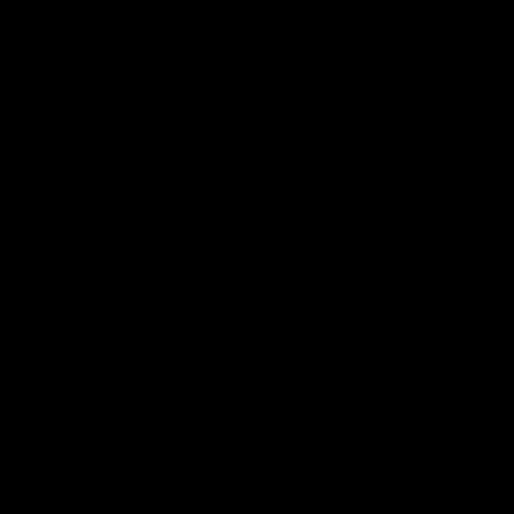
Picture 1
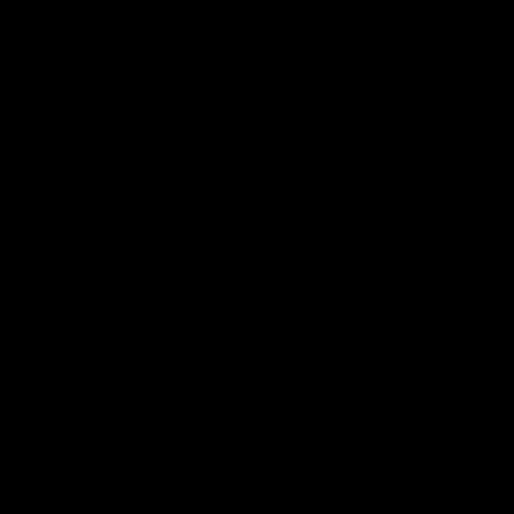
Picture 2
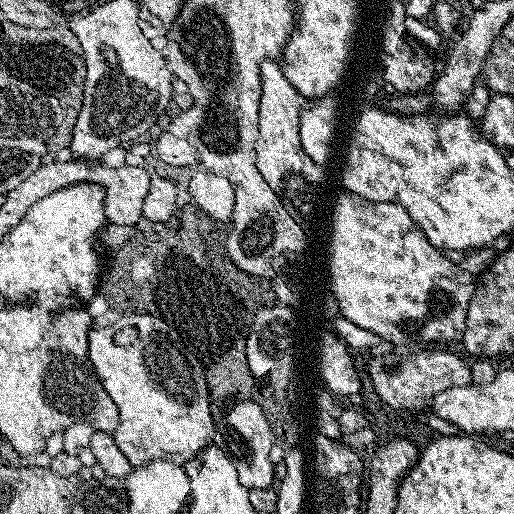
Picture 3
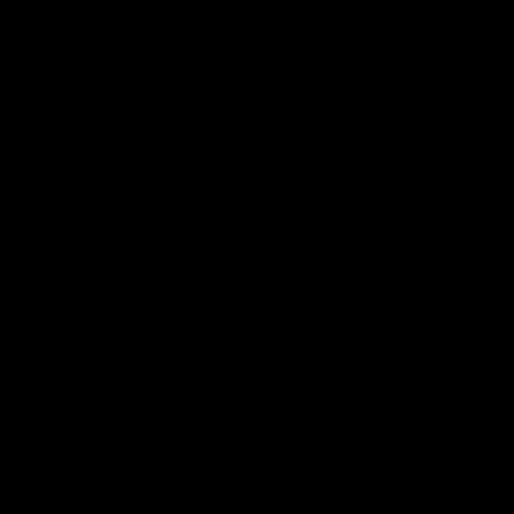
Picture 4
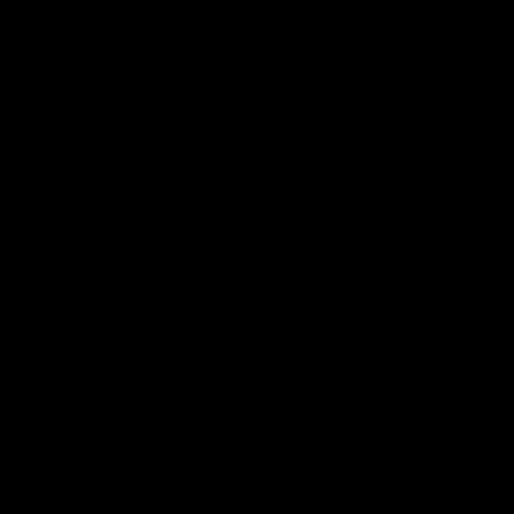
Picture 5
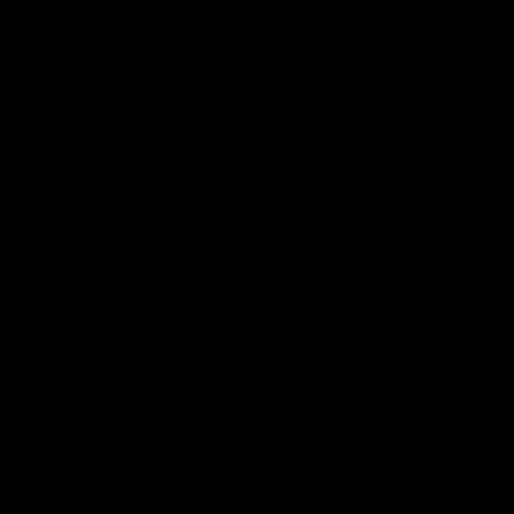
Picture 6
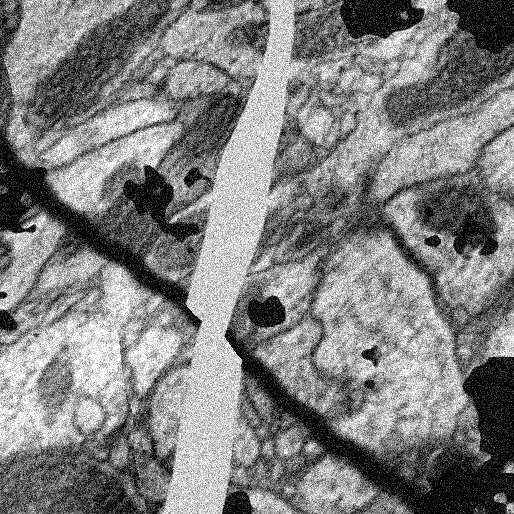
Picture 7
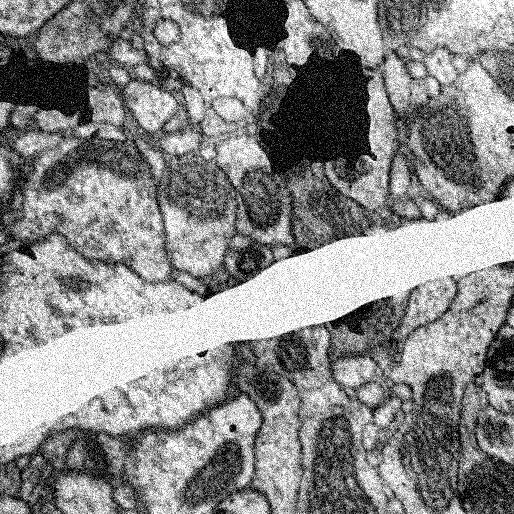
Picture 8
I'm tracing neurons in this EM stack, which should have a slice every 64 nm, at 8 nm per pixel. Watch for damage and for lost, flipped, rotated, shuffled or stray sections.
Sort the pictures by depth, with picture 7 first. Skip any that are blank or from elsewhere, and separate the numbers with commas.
7, 8, 3

